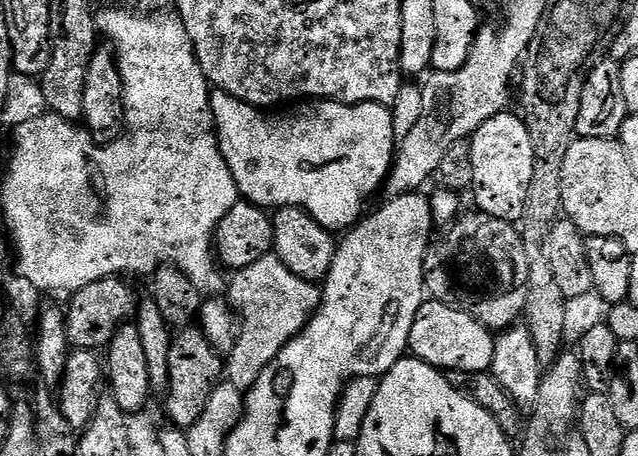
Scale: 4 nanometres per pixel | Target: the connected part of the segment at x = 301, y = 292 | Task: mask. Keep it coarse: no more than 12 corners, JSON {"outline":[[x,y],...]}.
{"outline":[[272,252],[233,271],[225,381],[245,392],[322,292]]}

